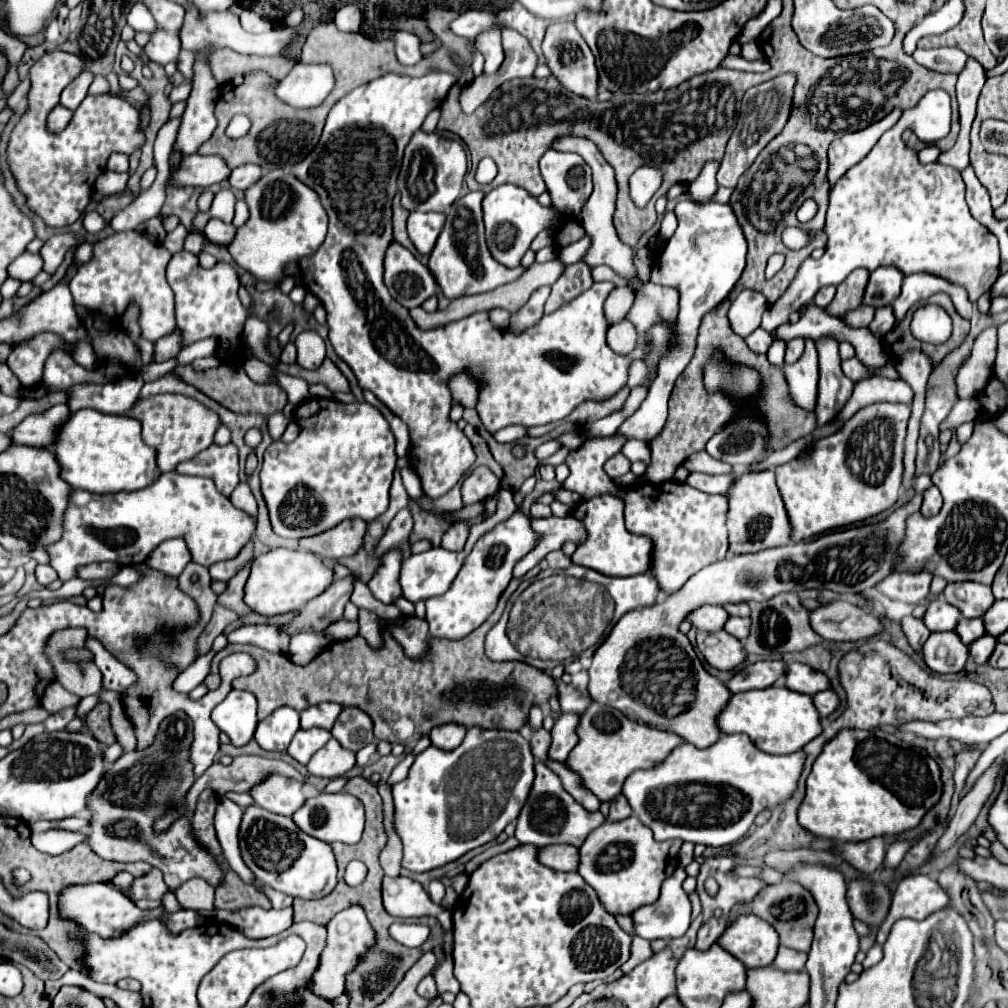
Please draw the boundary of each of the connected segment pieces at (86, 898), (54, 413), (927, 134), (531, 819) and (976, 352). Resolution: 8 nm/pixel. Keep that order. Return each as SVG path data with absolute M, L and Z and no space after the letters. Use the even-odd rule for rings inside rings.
M88 883L88 885L68 885L64 891L60 891L60 919L72 921L88 931L94 931L102 937L118 937L120 933L128 931L132 925L136 925L142 917L160 919L162 907L154 911L142 911L134 903L126 899L126 895L110 889L104 883Z
M58 403L40 415L30 415L20 425L16 425L16 429L12 429L12 443L50 447L58 427L68 419L68 415L70 411L66 403Z
M930 91L930 93L926 93L926 95L920 99L920 103L918 103L916 107L912 107L910 111L914 111L914 113L902 113L902 121L898 121L890 131L886 131L886 133L882 135L882 139L874 145L874 149L872 149L860 163L856 163L852 169L848 169L848 171L840 177L840 181L836 183L834 191L830 193L830 203L828 203L828 213L826 213L826 227L824 227L824 231L826 231L826 235L828 235L826 255L824 255L822 259L818 259L818 261L804 261L804 263L802 263L802 267L798 269L796 279L790 283L790 287L786 289L786 293L784 293L770 309L766 309L766 313L764 313L764 317L762 317L762 329L772 331L772 329L776 329L778 325L786 323L788 315L794 313L794 311L798 311L800 305L812 301L814 293L816 293L820 287L824 287L824 285L838 285L840 281L844 281L844 279L846 279L854 269L858 269L858 267L864 267L864 269L868 269L868 271L874 271L874 269L878 269L878 267L892 265L892 267L900 269L904 275L912 275L912 273L940 275L940 277L944 277L944 279L950 279L950 283L962 285L962 287L968 291L968 299L972 299L972 301L978 301L978 299L992 287L992 283L998 279L998 275L1000 275L1000 249L998 249L998 239L996 239L996 235L992 235L992 231L988 231L984 225L980 225L980 223L970 215L968 205L966 205L966 201L964 201L964 181L962 181L962 177L960 177L960 171L954 171L952 167L944 167L944 165L940 165L940 163L928 163L928 165L920 163L920 161L918 161L918 153L916 153L914 149L910 149L910 147L902 141L902 131L900 131L900 127L912 129L924 143L934 143L934 141L938 141L938 139L942 139L942 137L948 135L948 131L950 131L950 97L948 97L948 93L946 93L946 91Z
M538 761L534 769L536 779L530 797L516 821L516 839L520 843L532 843L536 847L554 843L570 843L574 847L580 847L586 841L588 833L604 823L604 815L600 811L586 811L580 803L576 803L576 799L572 799L572 795L562 787L560 777L554 775L554 771L542 761Z
M996 325L984 329L976 337L972 355L956 373L956 389L960 399L970 399L984 389L988 375L994 367L994 357L996 357Z

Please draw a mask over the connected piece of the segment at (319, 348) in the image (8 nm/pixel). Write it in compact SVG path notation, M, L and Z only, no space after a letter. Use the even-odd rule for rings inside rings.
M302 331L294 345L298 349L298 363L306 369L316 369L326 357L324 341L316 331Z

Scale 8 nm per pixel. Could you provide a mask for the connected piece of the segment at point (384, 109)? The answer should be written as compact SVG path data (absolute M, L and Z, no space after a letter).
M432 69L422 77L408 77L398 73L386 73L366 85L356 87L344 99L340 99L328 113L320 143L312 149L306 159L292 167L292 173L312 187L326 213L328 213L328 235L320 245L316 255L308 259L300 259L300 285L314 293L320 303L324 299L332 299L328 303L328 339L336 351L336 355L350 365L354 371L360 389L370 389L394 415L398 415L410 431L410 467L422 479L422 489L428 497L436 499L448 489L452 489L462 475L474 465L474 449L466 435L450 421L452 409L452 393L448 389L450 377L470 371L478 379L478 403L476 411L488 431L498 431L506 425L524 425L536 427L552 421L566 419L580 403L584 401L604 401L616 395L628 381L628 369L632 361L644 361L648 357L650 329L658 323L672 325L678 317L678 295L676 289L644 283L634 291L634 303L628 311L628 319L636 333L636 347L628 355L614 353L606 343L608 321L604 315L604 301L614 289L614 283L602 281L594 283L590 289L580 293L576 299L568 301L564 307L550 315L542 315L542 319L520 333L512 333L510 329L498 329L490 321L490 311L480 311L460 321L446 323L434 329L420 329L406 307L396 303L386 285L384 285L384 251L388 243L394 241L392 235L392 199L398 193L398 173L402 165L402 155L412 139L412 135L420 129L428 111L436 109L448 95L450 87L456 83L456 75Z

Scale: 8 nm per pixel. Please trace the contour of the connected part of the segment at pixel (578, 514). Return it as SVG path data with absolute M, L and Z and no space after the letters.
M598 495L596 499L582 501L574 507L572 515L586 525L588 539L578 545L572 561L594 571L602 571L612 577L630 577L646 573L652 567L652 541L646 535L632 535L624 527L624 499L612 495Z

